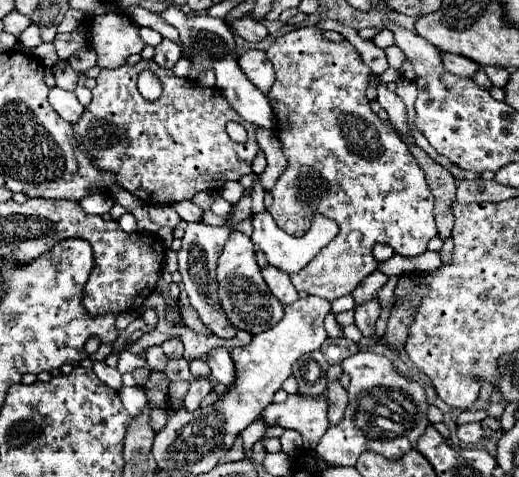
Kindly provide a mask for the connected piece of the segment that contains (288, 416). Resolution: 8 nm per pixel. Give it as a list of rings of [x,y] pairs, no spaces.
[[[291,394],[281,404],[269,404],[261,418],[267,426],[283,426],[297,430],[303,436],[303,446],[313,450],[319,444],[321,436],[327,430],[327,398],[307,396],[307,394]]]

